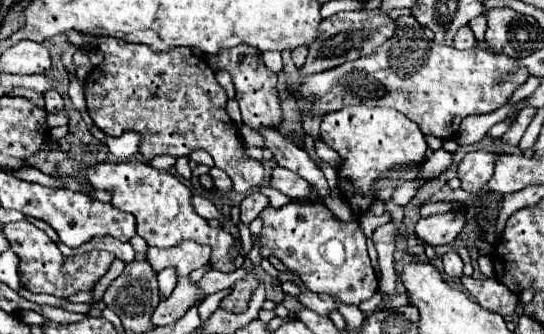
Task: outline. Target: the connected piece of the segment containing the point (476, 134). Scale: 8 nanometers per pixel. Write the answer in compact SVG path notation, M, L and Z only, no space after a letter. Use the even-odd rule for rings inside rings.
M515 104L511 106L501 106L499 110L491 112L491 114L485 114L485 116L467 116L461 126L459 126L459 134L457 134L457 144L459 146L467 146L467 144L475 144L479 142L485 132L497 124L497 122L503 122L505 116L515 108Z

